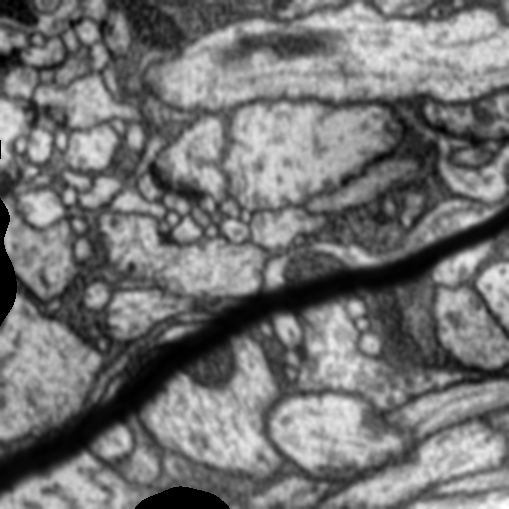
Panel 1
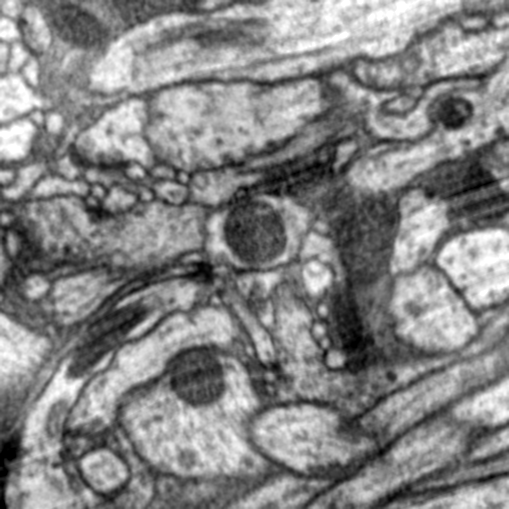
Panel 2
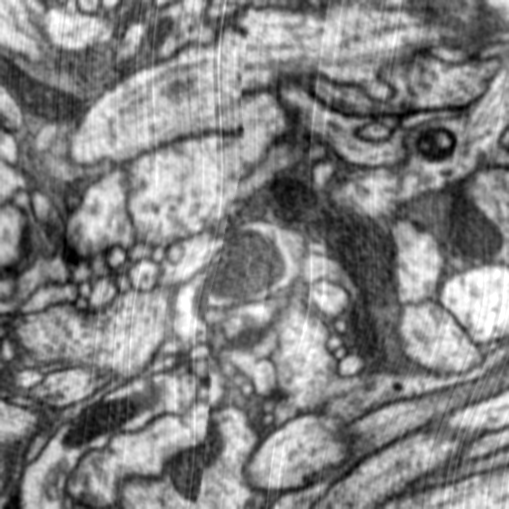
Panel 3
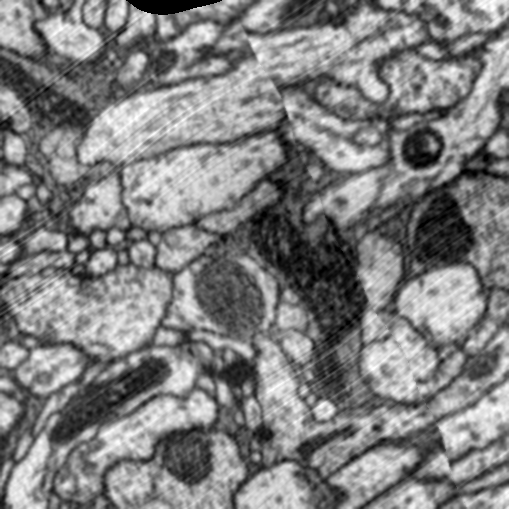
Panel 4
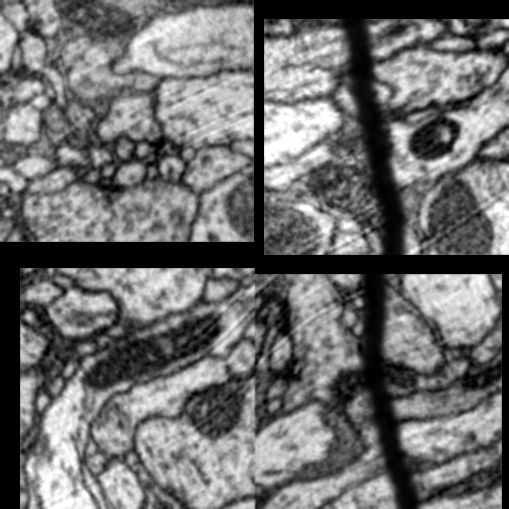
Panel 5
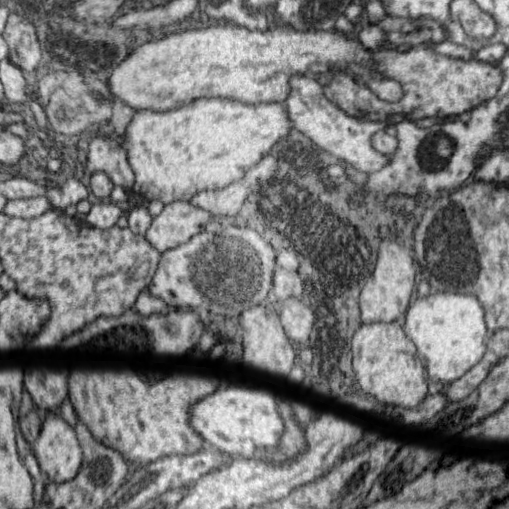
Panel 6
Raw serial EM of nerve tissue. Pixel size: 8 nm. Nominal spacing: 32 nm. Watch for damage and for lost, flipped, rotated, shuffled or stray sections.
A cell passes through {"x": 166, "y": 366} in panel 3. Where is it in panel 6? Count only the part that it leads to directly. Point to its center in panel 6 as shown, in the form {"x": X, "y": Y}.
{"x": 146, "y": 304}

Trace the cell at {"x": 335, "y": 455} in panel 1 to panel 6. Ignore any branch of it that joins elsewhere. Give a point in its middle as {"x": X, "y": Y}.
{"x": 238, "y": 422}

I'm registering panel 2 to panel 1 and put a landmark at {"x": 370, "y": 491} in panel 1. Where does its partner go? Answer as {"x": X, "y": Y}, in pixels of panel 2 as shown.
{"x": 354, "y": 489}

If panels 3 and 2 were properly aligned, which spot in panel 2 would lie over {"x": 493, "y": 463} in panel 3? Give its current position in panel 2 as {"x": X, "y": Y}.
{"x": 490, "y": 469}

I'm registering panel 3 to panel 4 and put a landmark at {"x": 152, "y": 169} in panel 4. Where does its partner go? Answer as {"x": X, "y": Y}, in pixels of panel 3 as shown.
{"x": 159, "y": 164}

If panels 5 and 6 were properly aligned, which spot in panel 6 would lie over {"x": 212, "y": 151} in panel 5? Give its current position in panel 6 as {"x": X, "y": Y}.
{"x": 180, "y": 206}

